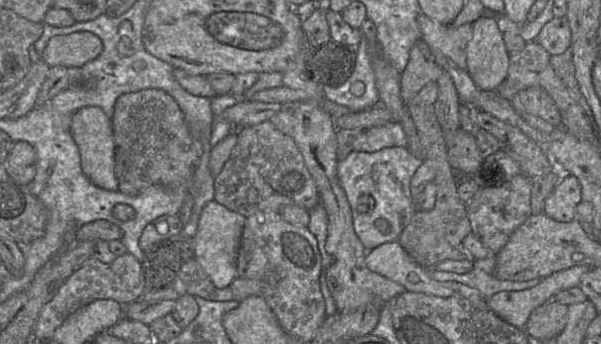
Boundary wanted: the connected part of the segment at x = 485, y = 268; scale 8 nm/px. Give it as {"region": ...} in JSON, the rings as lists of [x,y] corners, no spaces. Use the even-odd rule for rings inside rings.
{"region":[[[495,255],[481,260],[474,260],[473,269],[465,274],[458,274],[437,269],[430,269],[430,277],[436,281],[455,281],[477,289],[485,300],[502,291],[523,291],[537,286],[542,279],[529,281],[500,280],[494,276]]]}

